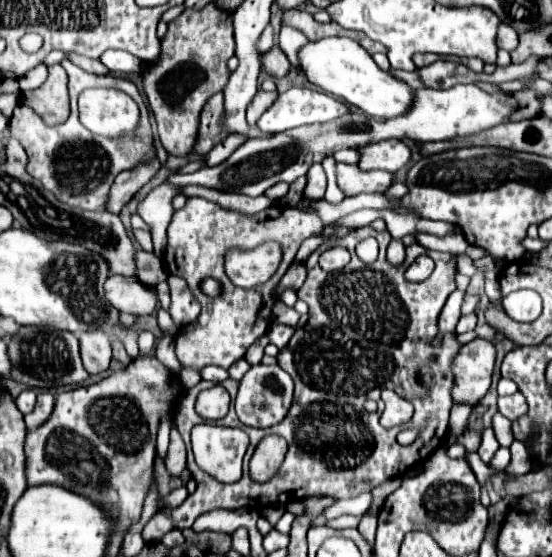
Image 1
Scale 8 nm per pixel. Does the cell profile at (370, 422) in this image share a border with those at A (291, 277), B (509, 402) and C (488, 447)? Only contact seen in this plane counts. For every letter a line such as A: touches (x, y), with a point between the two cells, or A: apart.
A: touches (305, 277)
B: apart
C: apart

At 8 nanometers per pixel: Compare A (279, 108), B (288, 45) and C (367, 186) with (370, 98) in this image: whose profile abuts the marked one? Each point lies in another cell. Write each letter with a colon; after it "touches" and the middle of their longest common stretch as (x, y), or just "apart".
A: touches (328, 93)
B: touches (297, 53)
C: apart

